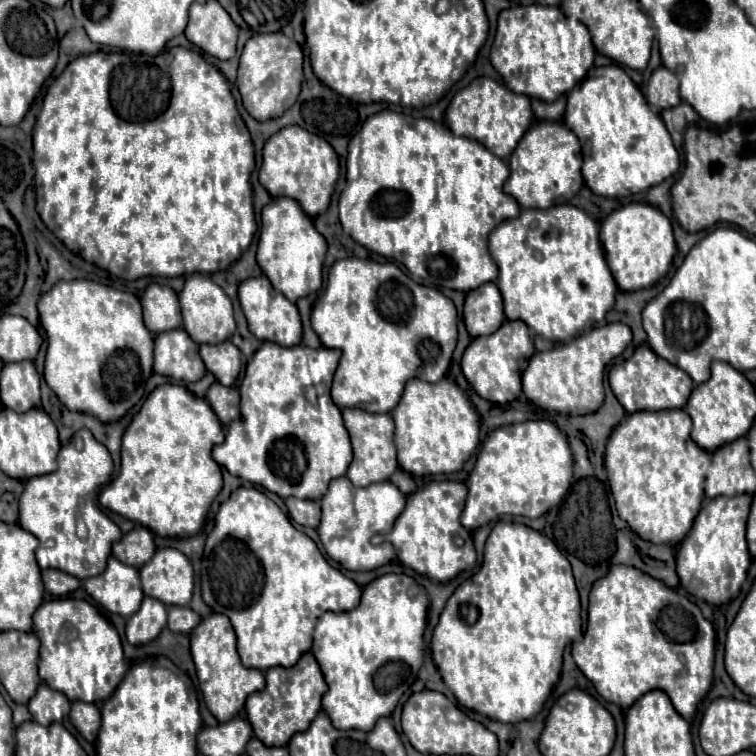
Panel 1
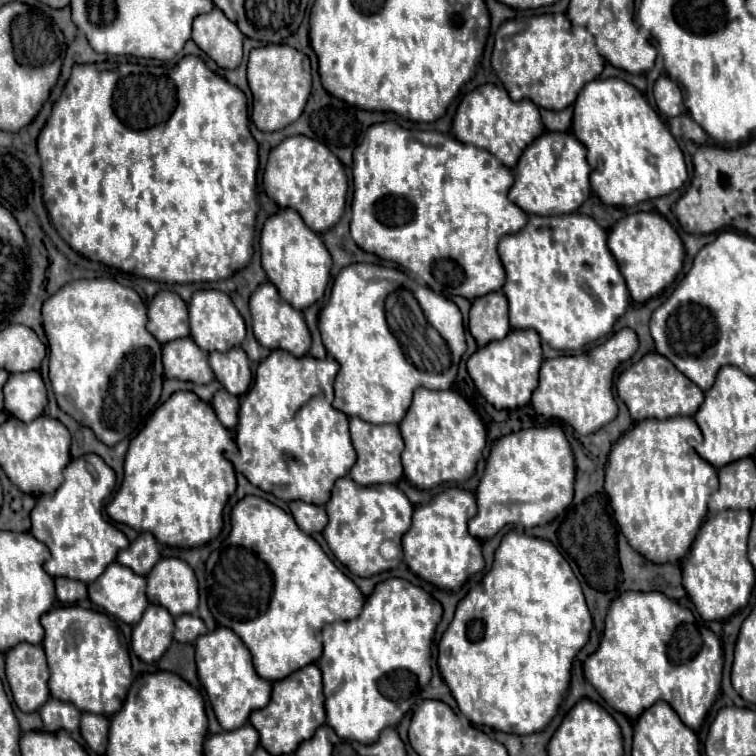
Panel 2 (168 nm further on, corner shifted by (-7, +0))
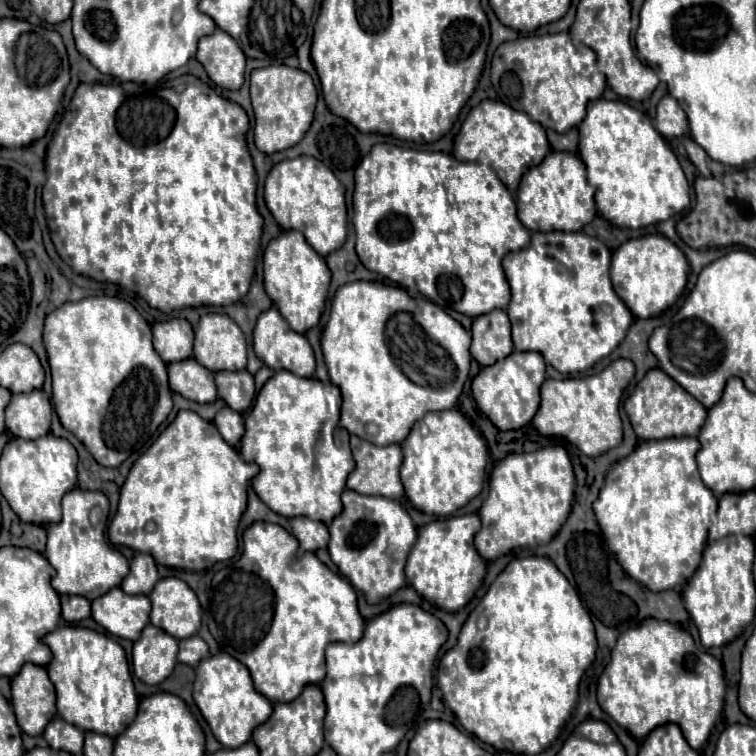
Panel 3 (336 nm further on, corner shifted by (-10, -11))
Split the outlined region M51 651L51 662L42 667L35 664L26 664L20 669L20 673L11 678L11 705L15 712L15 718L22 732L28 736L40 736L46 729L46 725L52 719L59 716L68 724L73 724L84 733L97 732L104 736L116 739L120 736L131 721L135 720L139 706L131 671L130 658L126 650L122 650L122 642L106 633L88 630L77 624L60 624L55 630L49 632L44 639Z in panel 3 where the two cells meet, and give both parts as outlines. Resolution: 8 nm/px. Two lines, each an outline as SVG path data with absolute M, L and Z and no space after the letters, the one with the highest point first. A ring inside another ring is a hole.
M60 624L55 630L49 632L44 639L51 651L51 662L46 666L48 677L54 684L57 697L57 715L62 717L68 724L73 724L84 733L97 732L104 736L116 739L120 736L131 721L135 720L139 706L139 696L137 696L131 671L130 658L126 650L122 650L122 642L106 633L88 630L79 627L77 624Z
M26 664L11 678L11 705L22 732L40 736L57 717L57 697L46 667Z

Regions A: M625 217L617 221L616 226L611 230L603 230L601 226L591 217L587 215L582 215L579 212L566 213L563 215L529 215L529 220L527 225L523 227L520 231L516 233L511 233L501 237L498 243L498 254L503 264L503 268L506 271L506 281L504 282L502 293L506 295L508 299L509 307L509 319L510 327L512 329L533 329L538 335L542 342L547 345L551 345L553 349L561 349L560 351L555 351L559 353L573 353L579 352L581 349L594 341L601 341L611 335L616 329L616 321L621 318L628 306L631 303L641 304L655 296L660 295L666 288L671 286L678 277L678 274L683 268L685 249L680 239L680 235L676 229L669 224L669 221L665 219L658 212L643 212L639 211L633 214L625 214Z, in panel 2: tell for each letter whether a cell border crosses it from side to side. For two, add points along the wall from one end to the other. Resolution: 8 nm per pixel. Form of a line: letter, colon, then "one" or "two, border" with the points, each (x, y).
A: two, border (607, 231), (606, 246), (618, 266), (618, 271), (624, 280), (631, 302)

